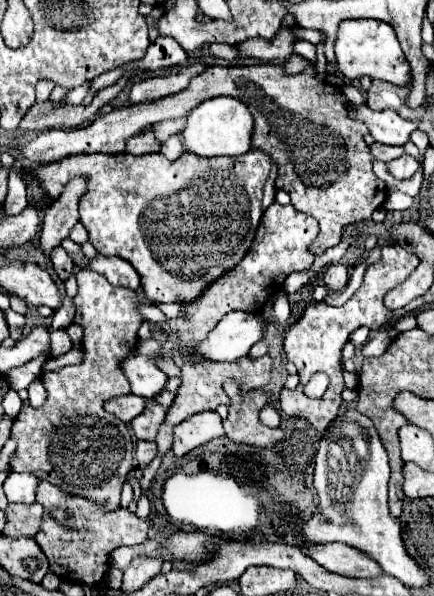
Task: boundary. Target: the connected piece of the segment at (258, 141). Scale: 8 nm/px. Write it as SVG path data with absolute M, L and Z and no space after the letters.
M254 64L254 66L210 66L204 74L192 78L188 88L182 92L176 92L168 98L152 100L152 102L142 102L142 104L132 104L126 108L112 110L106 116L98 116L90 126L86 128L74 128L74 130L44 130L36 140L26 144L24 148L24 158L32 164L44 164L44 162L54 162L60 158L66 158L70 154L92 154L92 152L106 152L106 154L120 154L124 152L126 140L132 138L134 134L140 134L146 126L152 126L162 120L170 118L180 118L186 112L190 112L194 106L208 98L216 96L234 96L242 100L250 112L254 114L254 134L252 134L252 148L262 150L274 158L278 164L278 178L276 178L276 188L286 190L292 198L292 206L304 214L314 216L320 222L320 234L312 242L308 250L312 254L322 254L330 246L336 246L342 240L342 230L348 224L356 224L362 220L368 220L372 216L372 210L380 208L384 204L384 196L388 196L386 184L372 172L372 162L374 156L370 154L364 134L368 132L368 126L364 126L358 120L348 118L348 100L344 94L340 94L338 88L328 88L326 82L316 80L314 76L314 66L304 70L302 74L296 76L286 76L282 64Z

